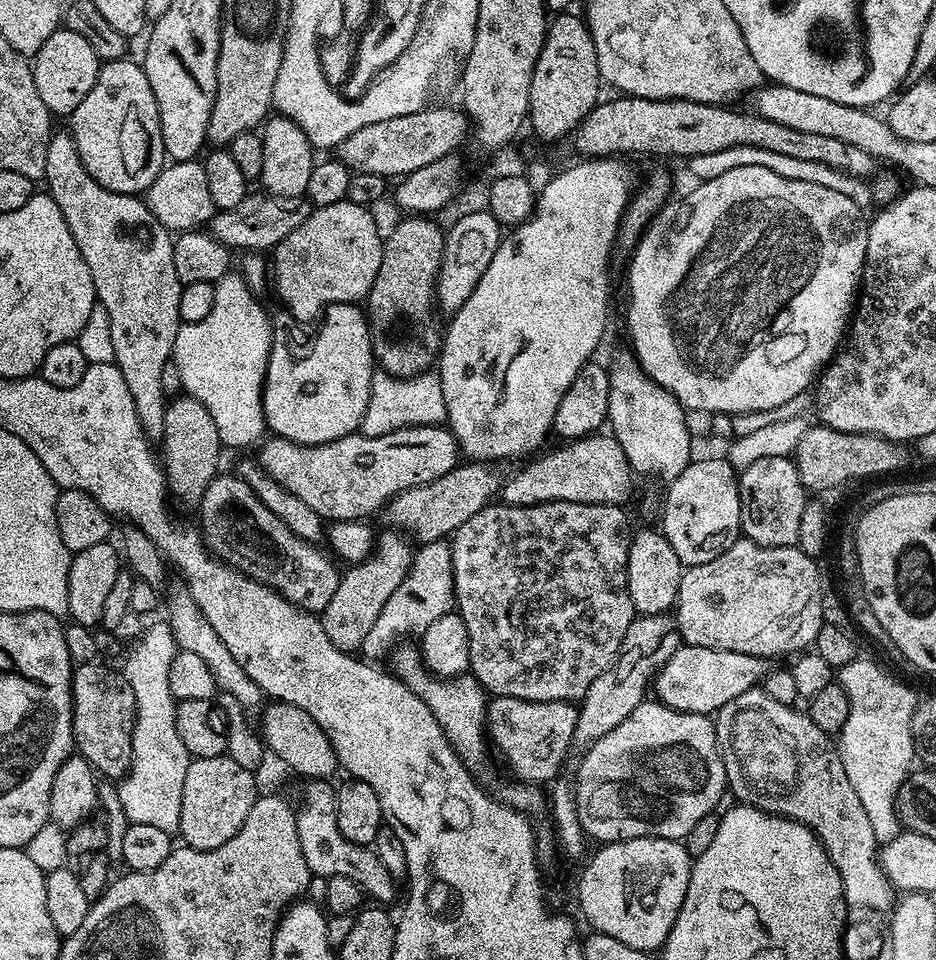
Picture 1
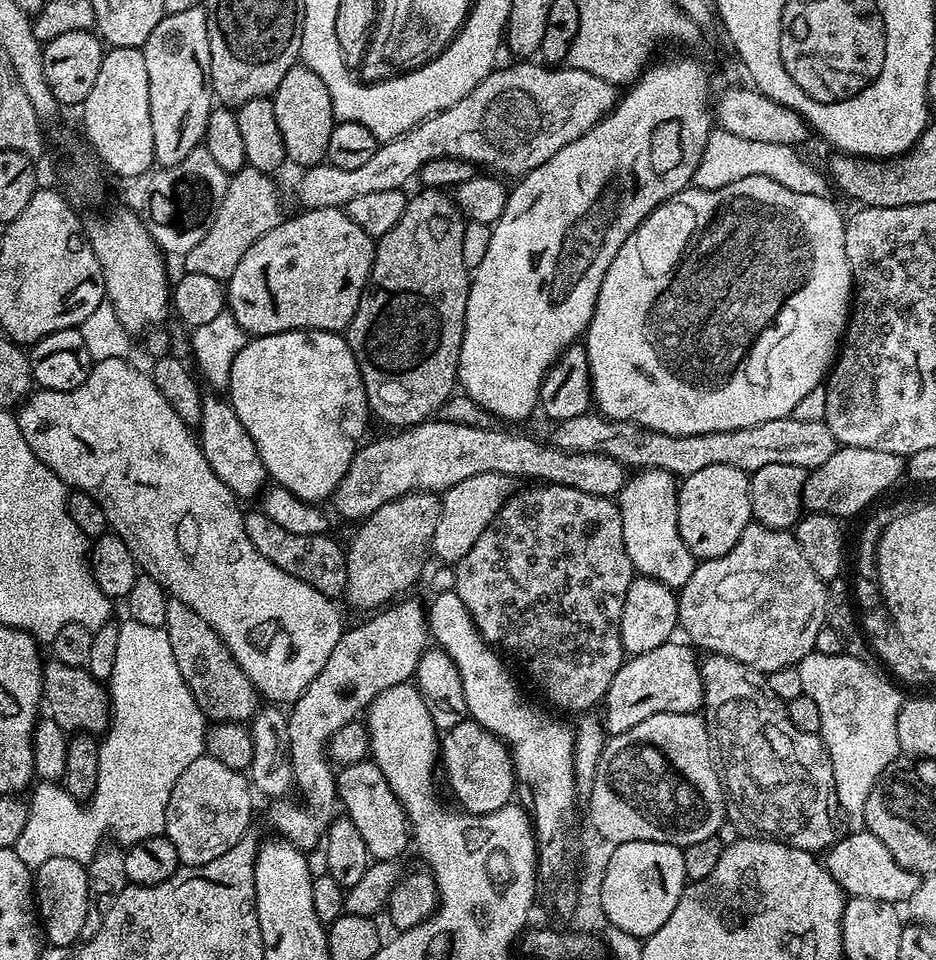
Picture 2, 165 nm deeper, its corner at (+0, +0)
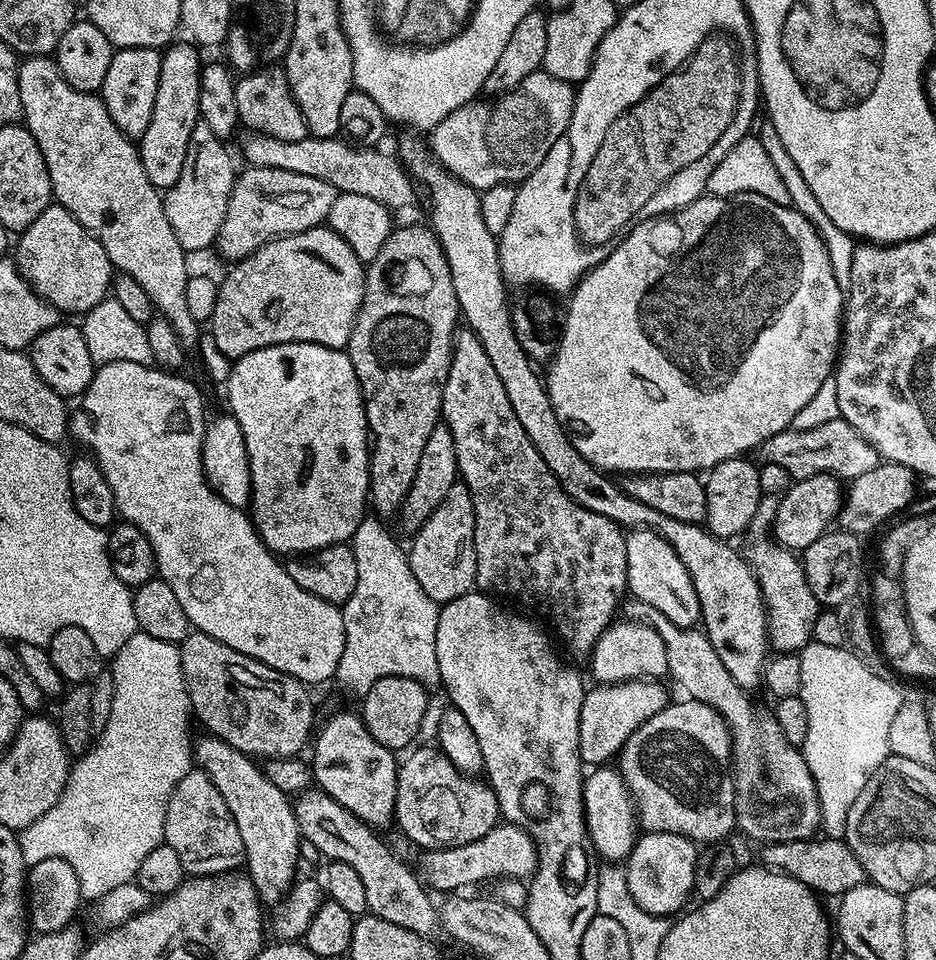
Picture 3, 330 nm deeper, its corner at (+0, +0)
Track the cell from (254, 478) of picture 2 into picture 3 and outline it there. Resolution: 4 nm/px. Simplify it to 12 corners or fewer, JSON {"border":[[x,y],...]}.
{"border":[[51,55],[22,120],[55,203],[195,349],[189,257],[137,145]]}

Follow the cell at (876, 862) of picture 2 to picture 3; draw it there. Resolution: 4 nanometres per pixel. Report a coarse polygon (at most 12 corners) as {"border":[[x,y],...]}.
{"border":[[843,840],[765,844],[763,863],[825,897],[866,877]]}

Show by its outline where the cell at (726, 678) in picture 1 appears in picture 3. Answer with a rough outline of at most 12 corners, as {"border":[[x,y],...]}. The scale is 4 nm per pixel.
{"border":[[656,678],[584,693],[578,750],[604,766],[670,703]]}

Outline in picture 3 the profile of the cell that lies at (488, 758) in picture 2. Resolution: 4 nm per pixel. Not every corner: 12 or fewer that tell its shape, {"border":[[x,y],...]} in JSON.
{"border":[[439,747],[399,765],[394,817],[420,850],[482,838],[491,784]]}

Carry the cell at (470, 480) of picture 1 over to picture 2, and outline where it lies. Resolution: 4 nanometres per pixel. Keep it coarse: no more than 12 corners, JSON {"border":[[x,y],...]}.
{"border":[[589,410],[554,444],[677,478],[821,466],[838,445],[823,419],[675,436]]}

